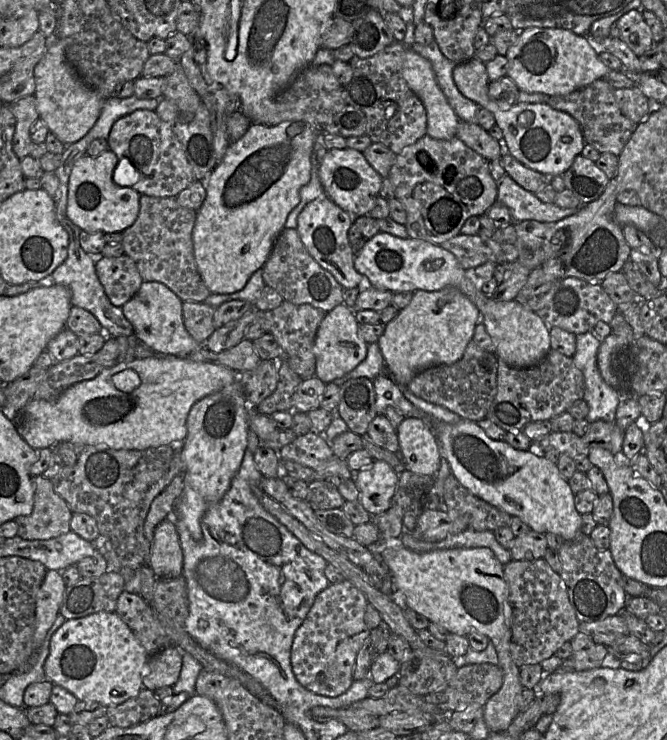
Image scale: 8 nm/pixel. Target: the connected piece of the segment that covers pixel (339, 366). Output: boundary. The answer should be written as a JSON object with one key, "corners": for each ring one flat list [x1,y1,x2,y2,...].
{"corners":[[340,304,325,314,317,329,313,347,315,377,326,384,353,370,367,355,368,344,359,335,359,323,354,312,353,308]]}

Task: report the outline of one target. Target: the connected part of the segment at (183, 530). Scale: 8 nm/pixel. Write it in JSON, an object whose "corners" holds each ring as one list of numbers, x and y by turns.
{"corners":[[246,449,241,466,233,478,230,488,224,494,222,499,215,504,208,507,201,520,201,529,203,533,202,540,194,540,185,525,179,521,174,520,174,516,168,515,167,519,171,521,179,536,179,541,183,553,183,570,182,576,186,581,187,595,189,601,189,614,185,622,186,632,204,649,211,652,216,657,236,665,258,680,262,686,270,693,278,704,278,711,283,715,286,723,293,723,287,716,292,709,302,713,302,716,309,716,312,708,316,706,329,707,333,709,348,708,353,703,369,697,369,689,373,686,374,682,370,678,354,681,349,689,337,697,326,697,315,694,304,688,295,678,290,662,291,646,296,630,302,624,309,610,311,609,316,596,326,589,330,583,324,575,324,570,327,567,327,562,320,557,309,551,299,539,297,539,284,525,282,525,275,517,268,513,260,504,257,497,254,495,252,487,258,486,263,475,257,469,253,460,253,454,250,450]]}

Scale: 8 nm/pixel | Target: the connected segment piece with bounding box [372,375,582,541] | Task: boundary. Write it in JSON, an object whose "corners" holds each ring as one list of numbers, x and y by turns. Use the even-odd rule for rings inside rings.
{"corners":[[379,375,372,381,377,415,384,415,388,407,393,407,404,418,417,418,428,423,444,449,452,475,473,495,519,517,536,532,553,533,565,541,582,534,581,514,574,504,575,494,568,480,560,474,556,462,489,438,475,421,460,419,457,423,445,423,432,419,405,398,392,377]]}

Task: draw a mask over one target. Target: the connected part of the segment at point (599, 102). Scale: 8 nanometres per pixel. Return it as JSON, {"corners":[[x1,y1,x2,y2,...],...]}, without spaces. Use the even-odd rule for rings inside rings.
{"corners":[[601,78,567,95,550,96,546,103,556,110,568,113,579,123,586,144,600,153,619,156,633,134,635,124,620,111,614,90,606,79]]}

